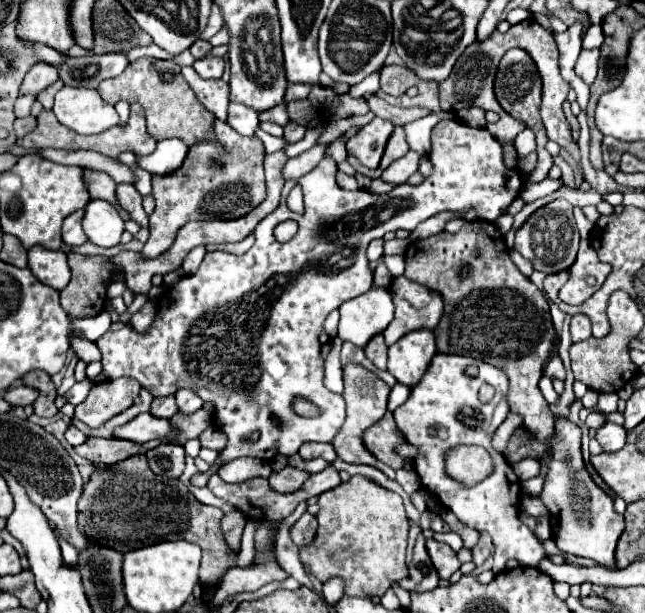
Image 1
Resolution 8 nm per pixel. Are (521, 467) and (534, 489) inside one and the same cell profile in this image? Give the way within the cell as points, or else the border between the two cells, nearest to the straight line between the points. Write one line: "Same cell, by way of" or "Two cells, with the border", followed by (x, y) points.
Two cells, with the border (522, 482), (528, 481), (533, 477), (538, 477), (541, 474), (541, 463)

